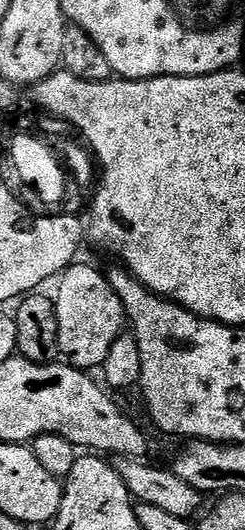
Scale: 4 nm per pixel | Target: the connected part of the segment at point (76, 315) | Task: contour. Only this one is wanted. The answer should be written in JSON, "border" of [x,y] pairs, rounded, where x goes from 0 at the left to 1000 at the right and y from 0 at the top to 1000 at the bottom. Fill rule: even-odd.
{"border":[[[298,498],[241,519],[245,542],[220,553],[237,596],[237,649],[257,681],[314,698],[376,702],[420,692],[449,649],[514,623],[514,594],[482,551],[449,543],[437,523],[376,502]]]}

